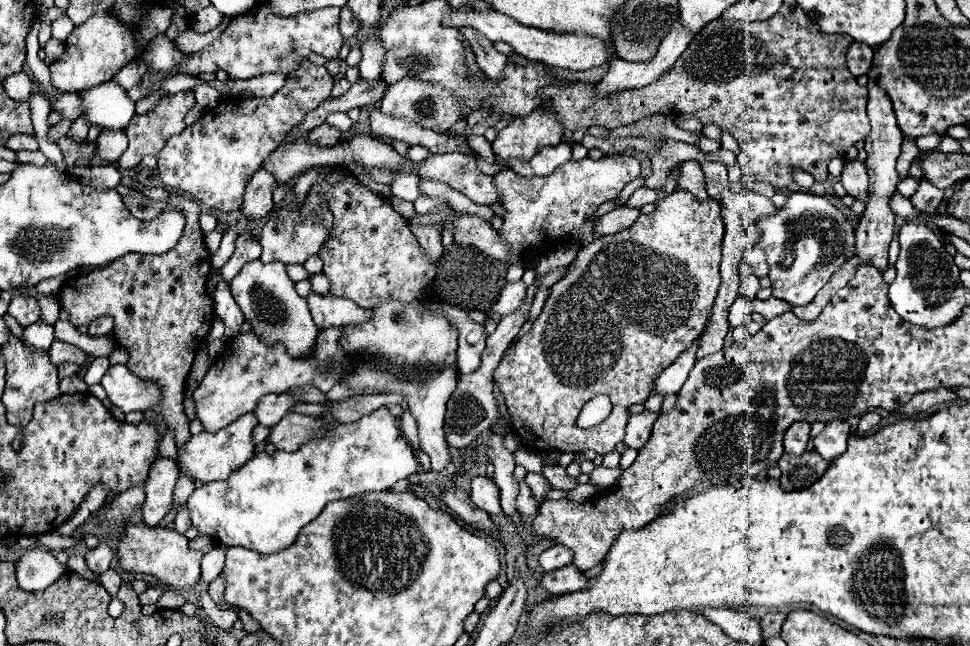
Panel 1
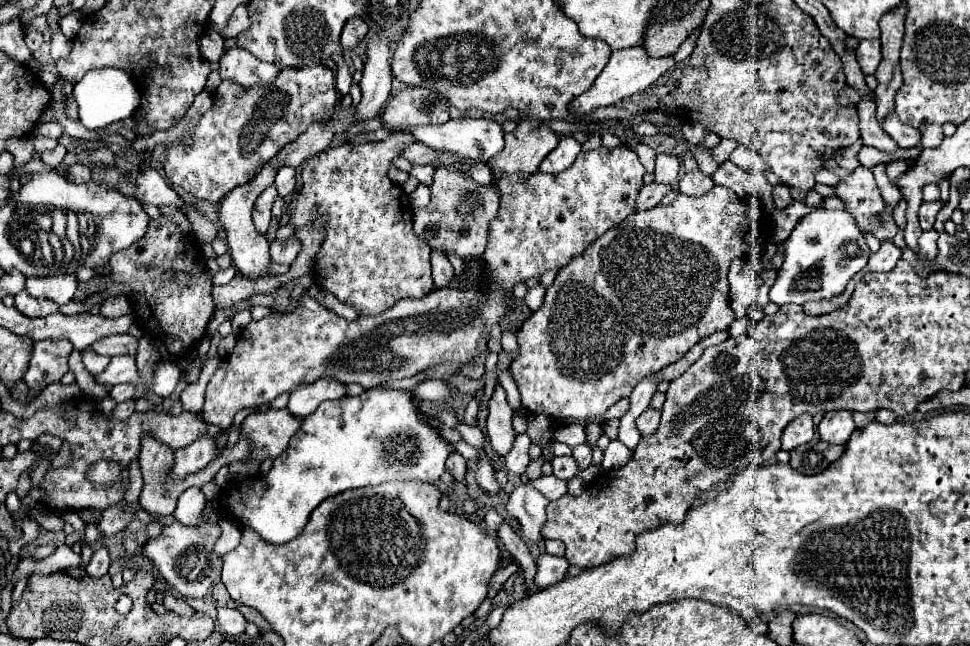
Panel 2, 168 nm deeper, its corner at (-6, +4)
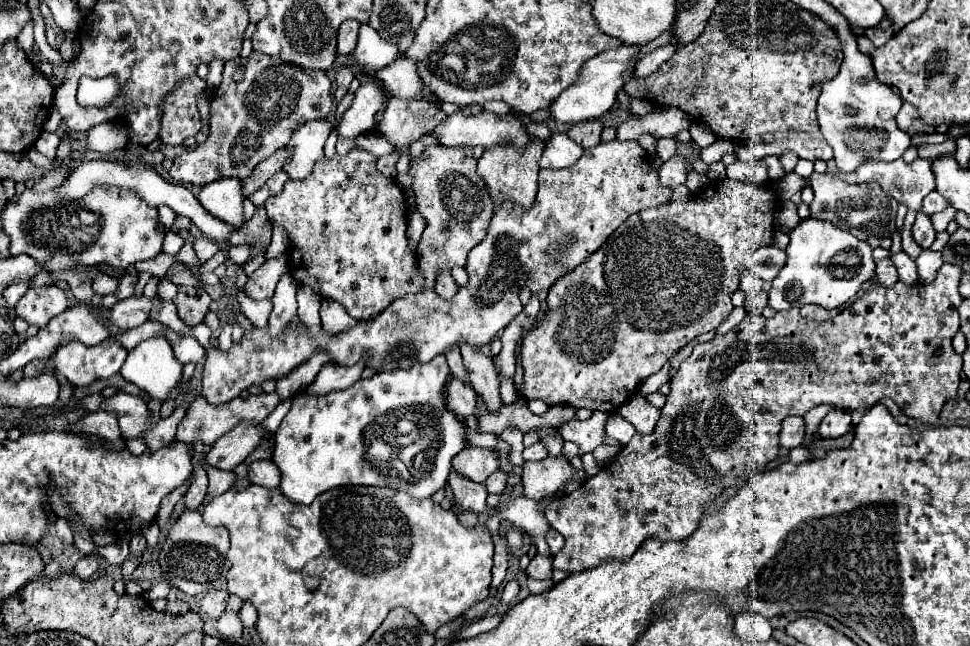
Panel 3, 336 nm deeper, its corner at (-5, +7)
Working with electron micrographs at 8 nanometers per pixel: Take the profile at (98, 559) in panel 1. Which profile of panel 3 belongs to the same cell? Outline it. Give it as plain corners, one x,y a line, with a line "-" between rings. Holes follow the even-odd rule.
86,555
86,557
82,557
82,559
74,565
74,573
76,573
78,577
82,577
82,579
94,577
96,571
98,571
98,559
96,559
94,555

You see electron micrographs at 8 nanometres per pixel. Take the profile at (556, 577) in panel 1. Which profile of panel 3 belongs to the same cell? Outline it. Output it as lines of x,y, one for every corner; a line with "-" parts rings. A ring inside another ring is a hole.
536,555
526,569
528,577
532,577
532,579
552,579
552,571
554,571
554,567
552,567
550,555

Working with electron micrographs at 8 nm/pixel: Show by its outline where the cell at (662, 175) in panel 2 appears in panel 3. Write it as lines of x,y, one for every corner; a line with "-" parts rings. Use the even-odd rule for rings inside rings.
658,139
658,143
656,143
656,155
662,161
672,159
674,157
674,151
676,151
676,141
674,139

